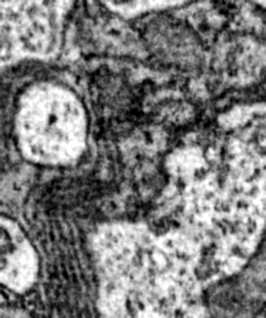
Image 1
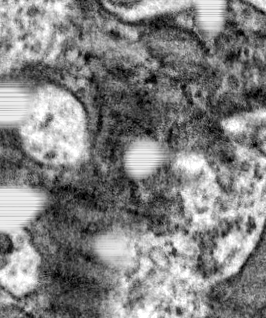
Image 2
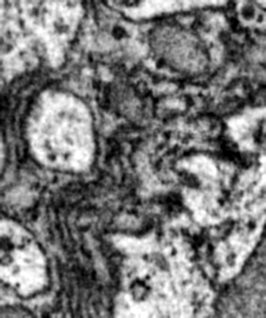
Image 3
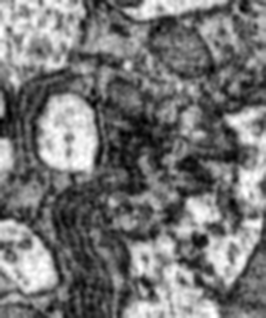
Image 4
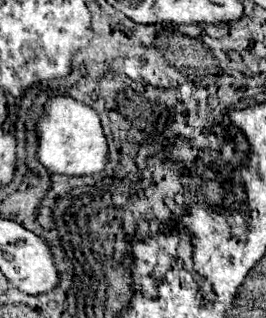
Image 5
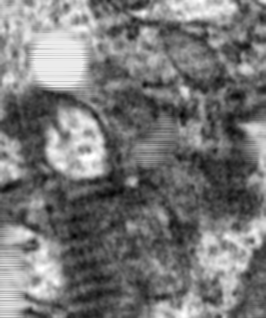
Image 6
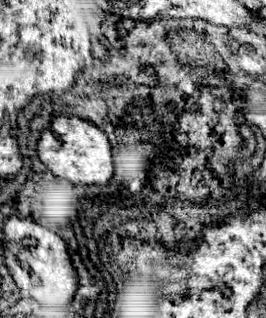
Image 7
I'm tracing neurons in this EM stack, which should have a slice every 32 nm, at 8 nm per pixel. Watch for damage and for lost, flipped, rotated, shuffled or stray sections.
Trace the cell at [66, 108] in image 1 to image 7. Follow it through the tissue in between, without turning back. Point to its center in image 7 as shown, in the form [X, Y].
[77, 154]

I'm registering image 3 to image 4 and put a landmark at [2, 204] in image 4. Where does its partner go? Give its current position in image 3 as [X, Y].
[1, 205]

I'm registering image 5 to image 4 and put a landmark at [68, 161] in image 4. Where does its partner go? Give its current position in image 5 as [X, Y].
[67, 161]

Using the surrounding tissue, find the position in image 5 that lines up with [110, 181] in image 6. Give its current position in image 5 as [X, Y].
[112, 176]

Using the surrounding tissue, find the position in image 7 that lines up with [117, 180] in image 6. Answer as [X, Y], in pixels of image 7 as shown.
[117, 184]

